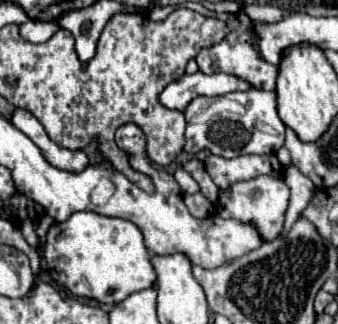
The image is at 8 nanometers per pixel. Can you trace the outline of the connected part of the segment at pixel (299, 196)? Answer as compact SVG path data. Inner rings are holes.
M294 166L286 168L286 180L284 182L288 184L292 194L290 194L290 206L288 206L288 212L286 212L286 224L284 224L282 234L286 234L286 230L292 226L292 222L300 218L302 210L308 206L308 202L312 200L314 192L316 192L314 184L306 176L302 176Z

